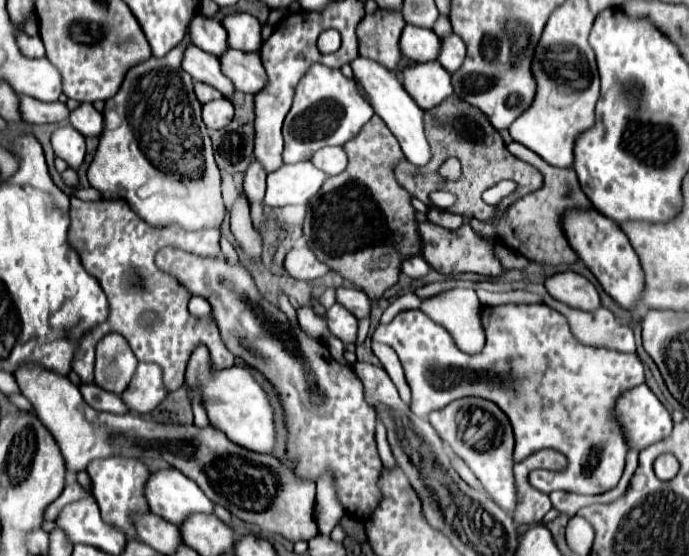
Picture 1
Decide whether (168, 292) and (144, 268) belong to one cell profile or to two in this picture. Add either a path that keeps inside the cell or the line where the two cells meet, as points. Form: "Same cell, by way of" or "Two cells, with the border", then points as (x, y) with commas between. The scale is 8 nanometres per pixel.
Same cell, by way of (153, 285)

